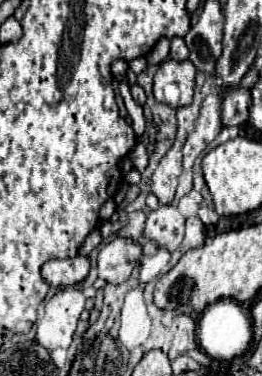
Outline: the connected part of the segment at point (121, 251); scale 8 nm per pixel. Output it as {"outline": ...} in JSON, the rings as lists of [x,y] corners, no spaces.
{"outline":[[[116,236],[98,254],[98,276],[110,284],[122,284],[130,278],[142,256],[142,246],[124,236]]]}

